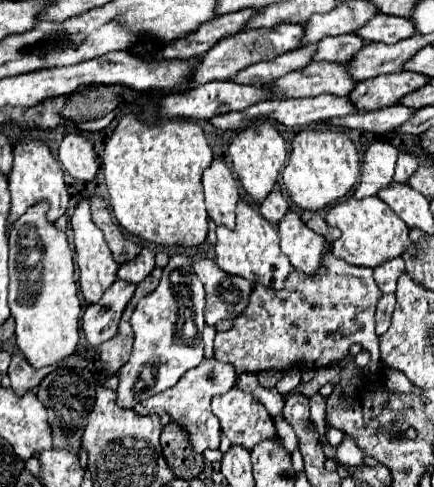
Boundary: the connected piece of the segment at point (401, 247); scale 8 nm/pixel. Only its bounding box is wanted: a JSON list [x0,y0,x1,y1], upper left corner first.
[325,196,409,266]

